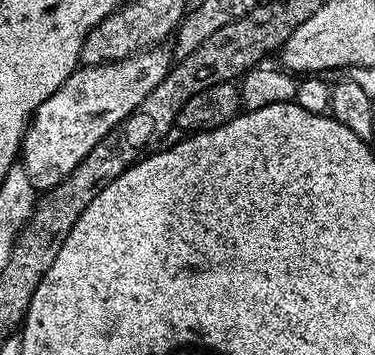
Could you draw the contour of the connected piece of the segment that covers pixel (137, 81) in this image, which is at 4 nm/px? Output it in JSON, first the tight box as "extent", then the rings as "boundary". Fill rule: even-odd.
{"extent":[19,45,170,193],"boundary":[[[157,45],[137,55],[106,65],[79,66],[65,83],[31,116],[19,158],[37,193],[54,189],[124,118],[146,101],[146,97],[168,75],[170,55]]]}

